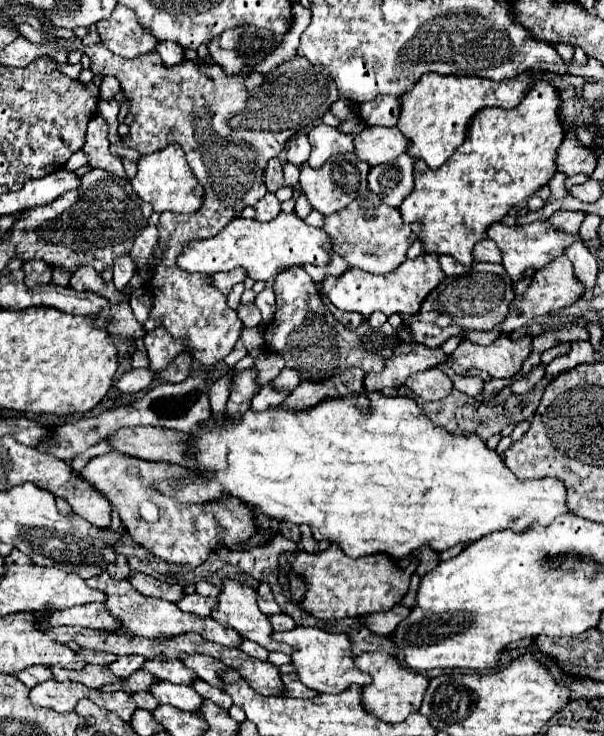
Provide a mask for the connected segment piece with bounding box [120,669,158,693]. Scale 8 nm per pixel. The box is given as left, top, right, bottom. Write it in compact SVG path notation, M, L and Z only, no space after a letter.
M138 669L138 671L134 671L130 677L122 679L120 683L122 683L124 691L128 691L128 693L134 693L134 691L148 691L150 683L154 683L154 681L158 681L154 675L150 675L150 673L144 673L142 669Z

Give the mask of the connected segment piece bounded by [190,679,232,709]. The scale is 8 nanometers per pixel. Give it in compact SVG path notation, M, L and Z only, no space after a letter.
M196 679L190 687L194 687L194 691L198 691L198 695L202 695L202 697L208 699L208 701L214 701L214 703L220 705L222 709L230 709L230 707L232 707L232 699L230 699L222 689L212 687L212 685L208 685L206 681L202 681L202 679Z

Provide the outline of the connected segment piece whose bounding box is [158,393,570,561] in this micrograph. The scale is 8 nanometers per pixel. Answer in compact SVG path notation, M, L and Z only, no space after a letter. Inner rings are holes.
M370 393L370 411L362 413L356 409L356 397L348 397L348 399L326 399L320 405L316 405L310 411L300 411L300 413L288 413L282 409L266 409L264 413L252 413L246 411L244 417L240 421L230 421L230 419L222 419L216 425L200 425L194 431L194 457L198 459L198 479L186 481L182 485L176 485L174 481L166 481L166 483L158 483L158 489L166 495L176 497L180 503L208 503L208 501L218 501L222 499L224 493L238 497L242 503L246 505L256 505L258 509L262 509L262 513L266 513L272 519L280 519L280 521L290 521L290 523L306 523L312 533L314 539L320 541L330 541L336 543L348 557L362 557L362 555L370 555L370 553L386 553L392 559L400 561L410 557L416 549L430 545L434 551L446 551L458 543L474 543L480 537L492 533L494 529L510 529L514 533L524 533L528 527L532 527L534 523L540 525L550 525L558 515L568 515L568 503L566 503L566 487L560 479L554 477L546 477L546 479L518 479L506 465L502 455L498 455L496 451L488 449L486 443L482 439L478 439L478 435L452 435L450 431L446 431L444 427L438 427L436 423L430 423L430 417L416 405L414 399L410 397L388 397L382 393ZM208 479L228 479L232 481L232 489L222 489L218 493L218 483L206 485Z

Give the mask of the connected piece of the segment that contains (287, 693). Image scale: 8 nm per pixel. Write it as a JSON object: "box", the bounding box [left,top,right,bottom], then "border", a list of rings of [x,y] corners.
{"box":[282,673,318,699],"border":[[[288,673],[288,675],[282,675],[282,683],[284,683],[284,697],[306,697],[310,699],[312,695],[316,695],[318,691],[312,691],[308,689],[306,685],[302,685],[298,681],[298,675],[296,673]]]}

